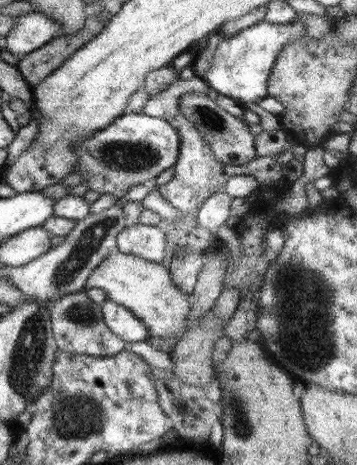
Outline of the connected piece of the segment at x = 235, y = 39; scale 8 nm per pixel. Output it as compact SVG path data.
M298 16L288 24L274 24L262 20L234 36L225 36L213 49L212 55L208 56L210 67L206 69L202 78L218 93L232 98L243 106L248 102L257 103L269 96L267 82L282 50L291 40L305 35L304 24Z

